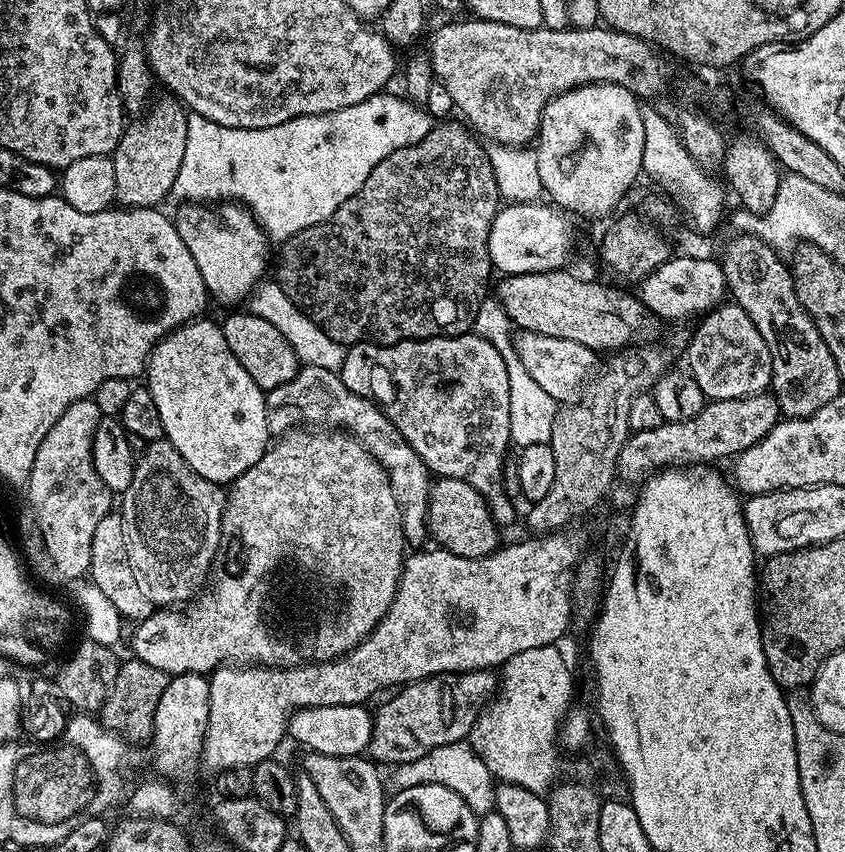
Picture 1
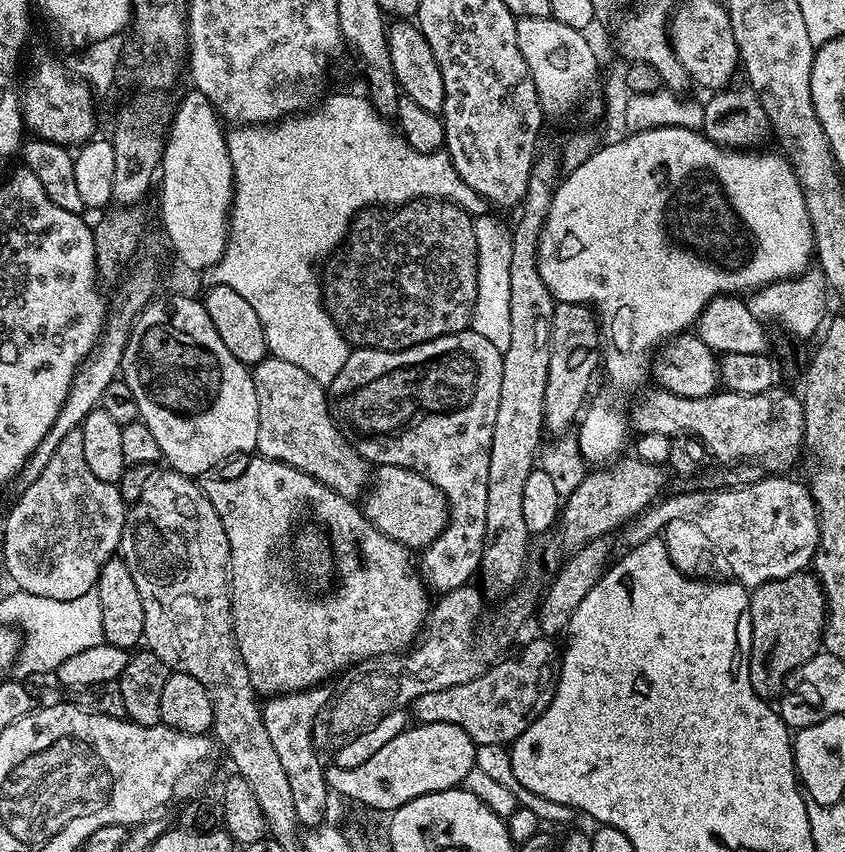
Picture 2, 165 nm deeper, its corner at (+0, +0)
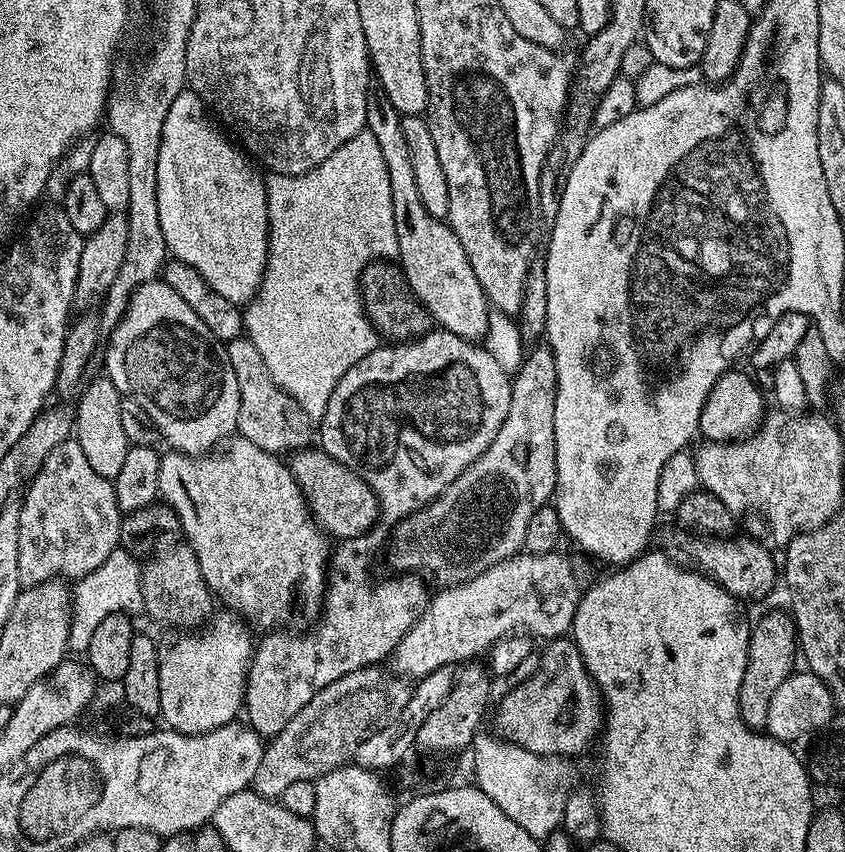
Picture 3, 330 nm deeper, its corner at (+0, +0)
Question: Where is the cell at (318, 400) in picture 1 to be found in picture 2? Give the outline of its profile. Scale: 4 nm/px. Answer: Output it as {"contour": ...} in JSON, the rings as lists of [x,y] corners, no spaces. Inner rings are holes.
{"contour":[[[274,355],[255,365],[251,374],[258,394],[256,452],[268,460],[286,462],[330,486],[330,490],[355,501],[369,483],[370,465],[356,453],[349,437],[342,431],[330,407],[325,385],[310,378],[302,366],[294,366],[294,362],[286,362]]]}

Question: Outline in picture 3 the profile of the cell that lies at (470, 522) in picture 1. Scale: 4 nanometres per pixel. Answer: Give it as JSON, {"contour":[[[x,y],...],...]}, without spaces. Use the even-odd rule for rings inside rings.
{"contour":[[[309,446],[299,449],[291,457],[290,467],[298,486],[302,490],[304,500],[312,511],[313,520],[328,533],[329,537],[340,542],[352,540],[356,536],[371,533],[373,531],[372,527],[378,524],[380,520],[380,503],[374,494],[374,490],[363,478],[358,474],[354,474],[354,470],[342,466],[342,462],[338,462],[333,456],[326,455],[319,447]]]}

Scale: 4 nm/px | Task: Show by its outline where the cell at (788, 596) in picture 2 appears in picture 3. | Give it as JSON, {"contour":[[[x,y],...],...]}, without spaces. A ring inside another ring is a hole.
{"contour":[[[787,611],[768,612],[756,625],[754,623],[751,625],[748,633],[746,674],[742,674],[742,686],[738,690],[740,717],[750,728],[757,730],[764,728],[770,698],[774,696],[774,690],[782,686],[785,678],[792,675],[797,667],[796,660],[798,664],[796,622]]]}

